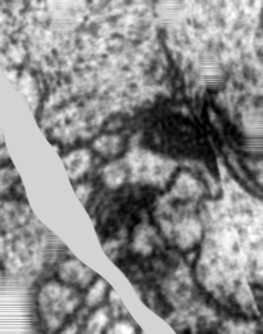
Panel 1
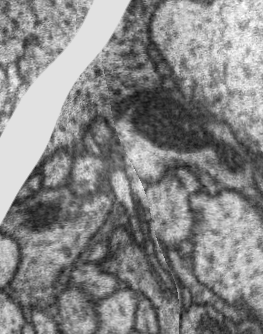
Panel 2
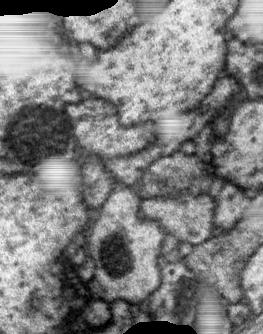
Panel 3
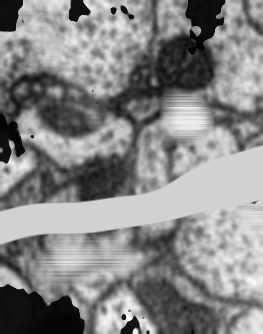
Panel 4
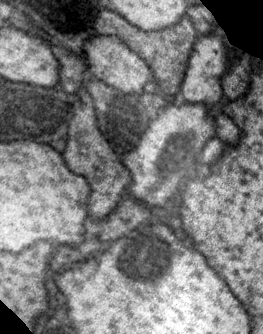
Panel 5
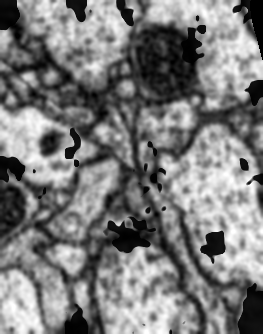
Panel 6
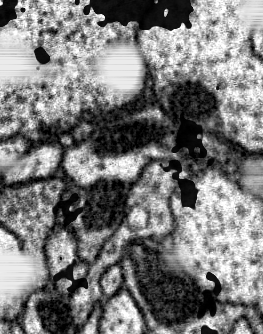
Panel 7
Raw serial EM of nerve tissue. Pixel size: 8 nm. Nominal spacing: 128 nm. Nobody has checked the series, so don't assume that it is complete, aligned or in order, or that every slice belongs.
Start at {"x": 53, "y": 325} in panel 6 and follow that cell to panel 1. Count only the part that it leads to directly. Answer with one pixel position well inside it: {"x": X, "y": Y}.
{"x": 16, "y": 234}

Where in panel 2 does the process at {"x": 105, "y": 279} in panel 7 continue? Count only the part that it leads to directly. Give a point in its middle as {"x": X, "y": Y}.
{"x": 147, "y": 323}

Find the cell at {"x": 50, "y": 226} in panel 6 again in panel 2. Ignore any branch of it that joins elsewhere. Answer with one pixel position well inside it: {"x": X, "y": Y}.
{"x": 79, "y": 322}

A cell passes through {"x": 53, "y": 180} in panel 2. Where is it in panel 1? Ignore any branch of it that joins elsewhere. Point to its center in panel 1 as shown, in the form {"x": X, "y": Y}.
{"x": 4, "y": 179}

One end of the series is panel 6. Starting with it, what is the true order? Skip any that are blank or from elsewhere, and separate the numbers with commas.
6, 3, 4, 5, 7, 1, 2

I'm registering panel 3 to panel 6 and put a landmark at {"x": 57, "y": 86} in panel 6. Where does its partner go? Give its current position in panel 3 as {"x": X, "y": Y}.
{"x": 77, "y": 241}

